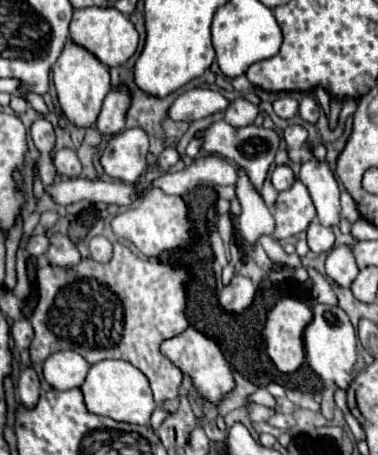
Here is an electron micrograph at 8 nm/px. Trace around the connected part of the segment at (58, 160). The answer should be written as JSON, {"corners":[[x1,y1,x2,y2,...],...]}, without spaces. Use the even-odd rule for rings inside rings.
{"corners":[[60,149,54,153,54,167,60,177,72,179,80,177,80,161,72,149]]}

